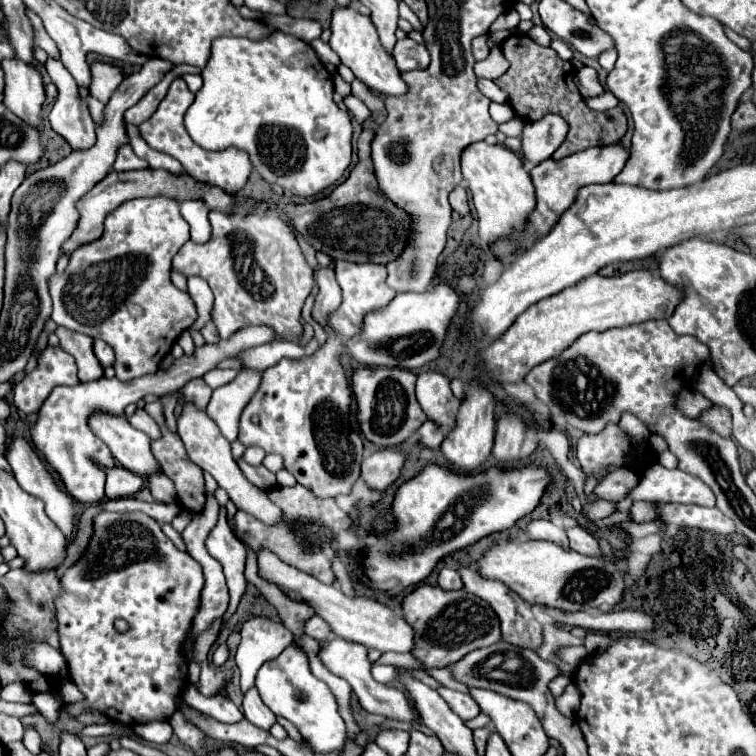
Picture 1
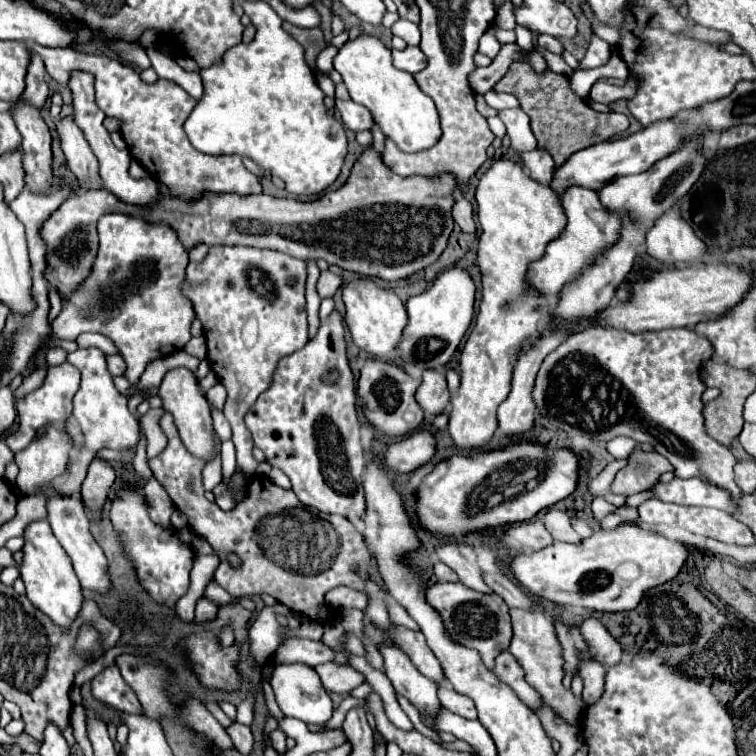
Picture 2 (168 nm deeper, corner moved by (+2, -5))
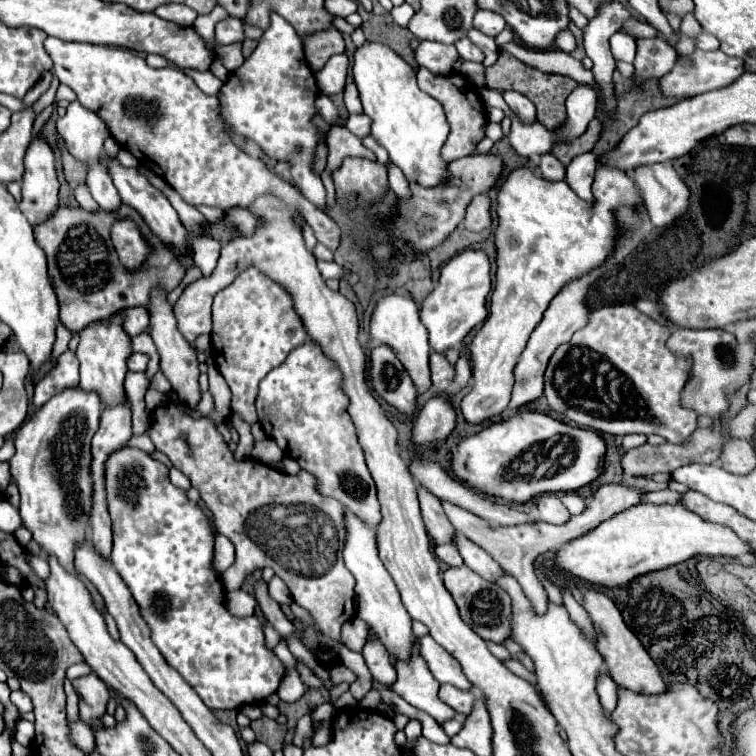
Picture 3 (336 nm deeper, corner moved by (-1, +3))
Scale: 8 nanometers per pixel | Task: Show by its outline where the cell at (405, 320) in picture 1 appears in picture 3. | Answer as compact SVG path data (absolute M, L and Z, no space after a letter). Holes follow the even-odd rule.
M465 250L451 258L439 276L439 284L433 288L431 294L421 304L421 322L429 332L429 346L433 352L445 354L447 350L455 348L471 328L481 324L487 316L485 300L491 292L491 264L485 252L481 250Z

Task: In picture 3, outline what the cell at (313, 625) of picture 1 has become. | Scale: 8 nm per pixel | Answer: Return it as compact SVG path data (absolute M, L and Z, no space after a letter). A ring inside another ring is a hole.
M409 720L407 726L405 726L405 734L407 734L407 740L409 740L407 750L411 750L413 740L415 740L417 736L421 736L421 724L419 724L419 720Z

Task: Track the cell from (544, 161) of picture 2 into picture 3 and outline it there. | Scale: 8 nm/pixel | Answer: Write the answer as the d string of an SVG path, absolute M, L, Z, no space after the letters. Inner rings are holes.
M541 154L539 170L541 170L541 176L547 180L563 180L565 176L565 166L553 154Z

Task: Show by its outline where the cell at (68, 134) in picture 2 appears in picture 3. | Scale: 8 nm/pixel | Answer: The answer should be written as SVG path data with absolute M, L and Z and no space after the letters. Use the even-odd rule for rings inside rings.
M89 162L87 170L87 186L91 190L91 196L101 208L117 208L121 206L121 198L117 196L117 190L113 186L113 180L107 172L107 168L101 162Z

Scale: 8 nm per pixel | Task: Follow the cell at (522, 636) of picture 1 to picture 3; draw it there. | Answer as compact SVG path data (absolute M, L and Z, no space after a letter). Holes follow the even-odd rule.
M419 486L417 492L419 492L419 504L421 504L423 522L427 526L427 532L435 540L435 544L437 546L441 546L441 544L453 544L455 542L455 536L457 536L457 530L453 528L453 524L445 516L445 510L441 506L441 500L437 496L433 496L423 486Z

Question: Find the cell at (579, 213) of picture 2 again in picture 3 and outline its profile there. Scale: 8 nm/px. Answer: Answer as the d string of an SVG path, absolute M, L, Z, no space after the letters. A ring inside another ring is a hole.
M593 152L573 158L565 170L565 182L573 188L573 192L579 198L583 198L589 204L593 204L593 200L595 200L593 192L591 192L595 170L597 170L597 156Z

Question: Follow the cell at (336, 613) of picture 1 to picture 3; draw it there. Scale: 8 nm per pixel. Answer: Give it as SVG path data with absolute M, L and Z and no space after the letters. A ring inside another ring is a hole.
M429 634L417 638L417 648L419 648L419 656L427 662L431 674L435 676L435 680L439 680L441 684L453 684L457 688L471 688L469 680L465 680L465 674L461 672L461 666L457 664L457 660L453 660L453 656L449 656L449 652L445 652Z

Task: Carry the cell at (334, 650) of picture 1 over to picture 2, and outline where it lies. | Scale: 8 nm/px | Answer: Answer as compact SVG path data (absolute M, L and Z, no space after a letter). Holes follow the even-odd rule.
M290 636L290 640L282 640L282 648L278 648L278 652L274 654L276 664L302 662L310 668L316 668L318 664L332 662L332 660L334 654L326 644L308 638L296 638L296 636Z

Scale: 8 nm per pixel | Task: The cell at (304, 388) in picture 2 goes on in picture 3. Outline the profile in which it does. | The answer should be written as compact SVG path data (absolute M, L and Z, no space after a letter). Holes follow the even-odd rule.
M309 338L263 378L257 396L259 424L269 438L273 436L287 458L297 460L301 470L315 476L315 490L321 496L339 500L349 512L377 526L381 520L377 490L357 442L355 424L347 412L349 396L343 392L343 374L321 350Z

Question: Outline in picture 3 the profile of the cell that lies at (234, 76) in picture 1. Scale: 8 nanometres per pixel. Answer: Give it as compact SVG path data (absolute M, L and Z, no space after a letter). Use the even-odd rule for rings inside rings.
M271 12L269 28L259 38L257 48L245 62L227 76L227 82L219 90L219 116L227 134L239 134L259 144L259 148L279 162L289 162L291 180L301 194L317 208L325 206L325 186L319 172L313 168L315 148L327 144L327 134L313 122L317 116L315 74L309 68L303 42L295 28L283 20L277 12Z

